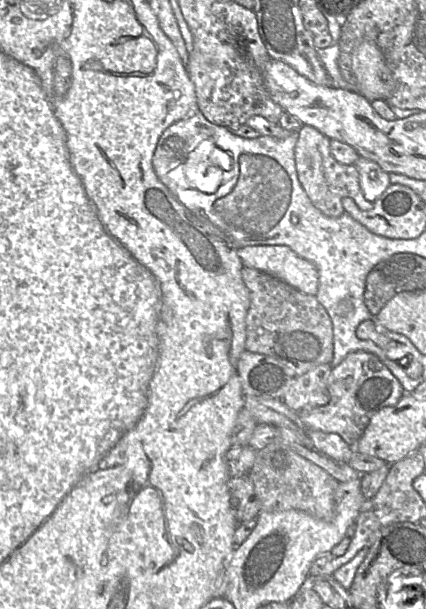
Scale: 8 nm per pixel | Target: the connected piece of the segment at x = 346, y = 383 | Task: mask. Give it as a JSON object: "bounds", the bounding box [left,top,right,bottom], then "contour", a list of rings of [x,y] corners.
{"bounds":[298,351,405,447],"contour":[[[364,351],[349,353],[340,364],[332,368],[328,391],[330,401],[326,405],[307,407],[299,411],[298,415],[307,428],[337,434],[350,447],[355,447],[375,413],[384,407],[397,404],[405,394],[401,383],[386,365],[376,355]]]}

